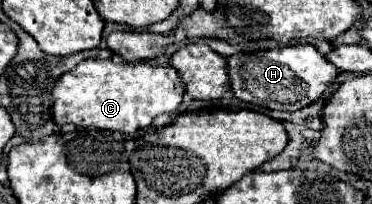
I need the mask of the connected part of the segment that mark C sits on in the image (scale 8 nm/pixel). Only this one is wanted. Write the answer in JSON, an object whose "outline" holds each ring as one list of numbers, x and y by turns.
{"outline":[[86,59,78,63,72,71,64,73,58,83,52,89,52,115,58,125,78,125,78,127,98,127,108,131,120,131,120,133,134,133,138,129,146,129,152,119,160,113,172,113,182,103,184,97,184,85,176,73,174,67,164,65,156,67,150,63,126,63,126,61,114,61,114,59]]}

